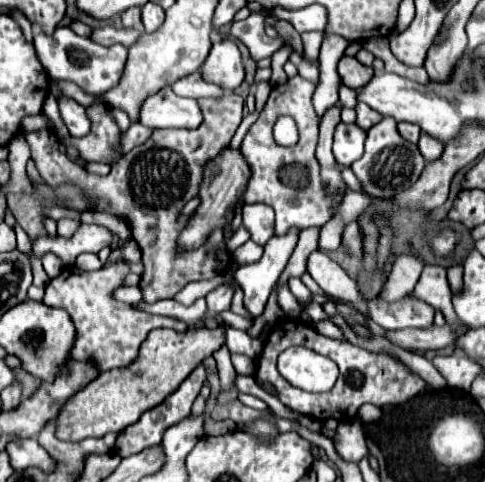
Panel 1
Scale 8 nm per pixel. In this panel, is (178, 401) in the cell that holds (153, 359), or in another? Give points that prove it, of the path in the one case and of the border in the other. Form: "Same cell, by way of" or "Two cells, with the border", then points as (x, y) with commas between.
Two cells, with the border (130, 426), (140, 420), (142, 413), (152, 409), (152, 407), (156, 407), (168, 395), (176, 391), (184, 382), (184, 379), (198, 365), (202, 364)

